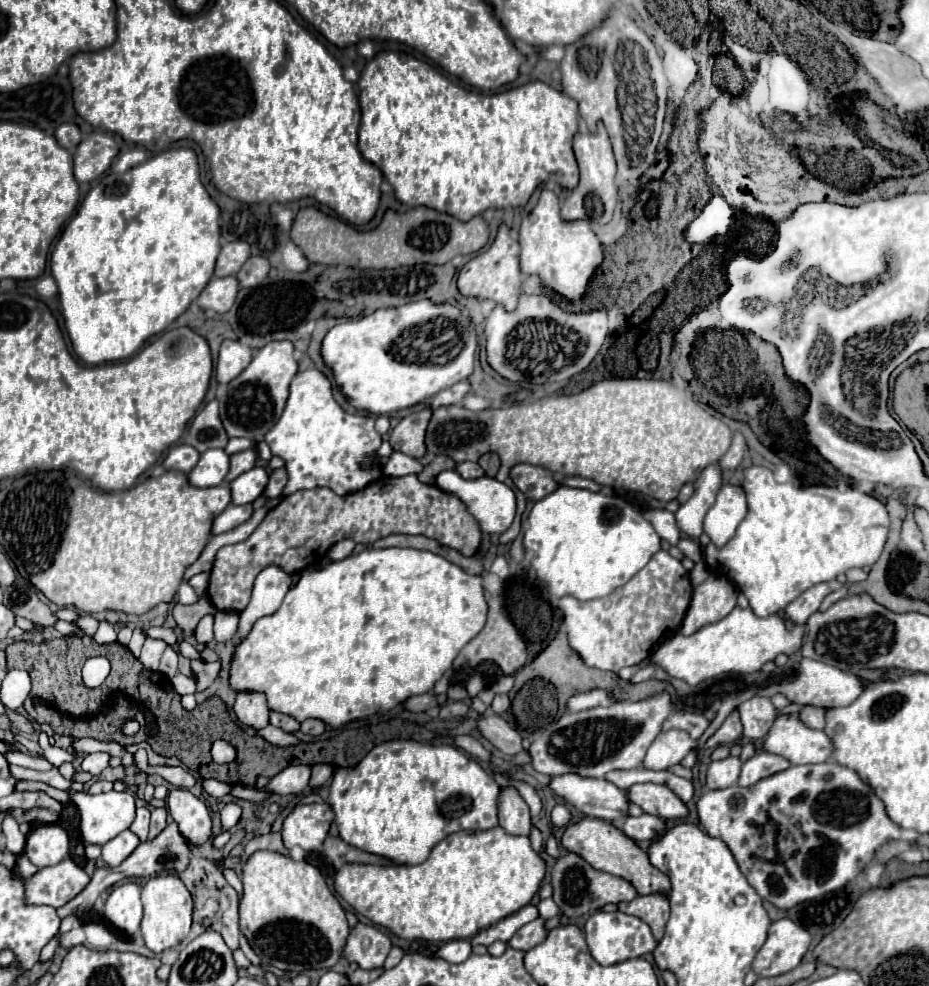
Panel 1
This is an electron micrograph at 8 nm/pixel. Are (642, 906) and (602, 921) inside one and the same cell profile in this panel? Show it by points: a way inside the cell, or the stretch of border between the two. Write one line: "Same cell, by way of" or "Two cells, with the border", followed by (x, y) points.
Two cells, with the border (617, 909), (620, 912), (624, 912), (624, 914), (630, 914), (630, 916), (636, 916), (636, 918), (643, 920), (650, 927), (657, 941)

